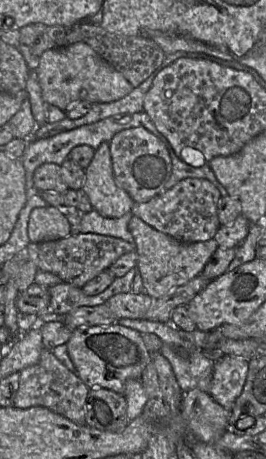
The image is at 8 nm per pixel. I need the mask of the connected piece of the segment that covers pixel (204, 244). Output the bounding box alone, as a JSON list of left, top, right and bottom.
[128,215,218,299]

